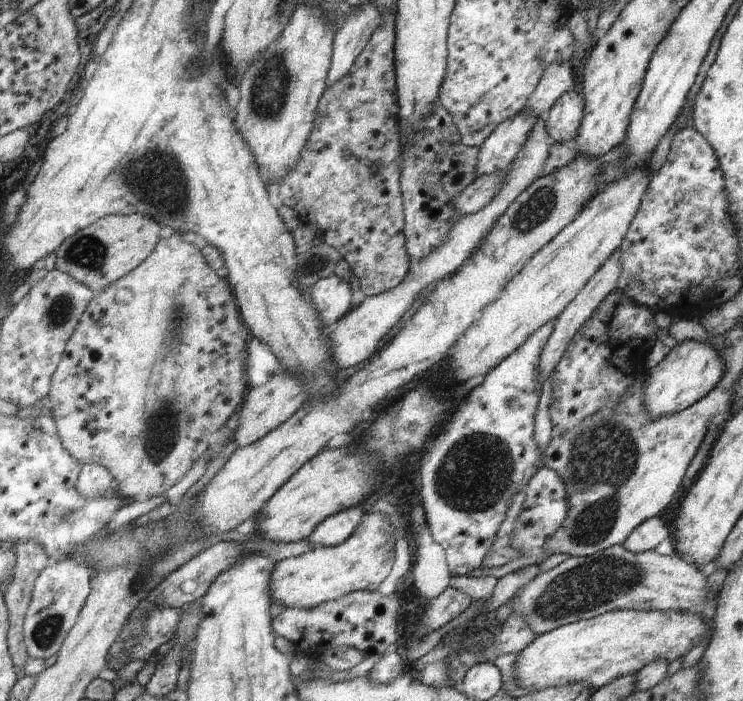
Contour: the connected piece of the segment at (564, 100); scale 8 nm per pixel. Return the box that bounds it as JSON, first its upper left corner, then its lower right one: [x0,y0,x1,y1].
[546,90,585,142]

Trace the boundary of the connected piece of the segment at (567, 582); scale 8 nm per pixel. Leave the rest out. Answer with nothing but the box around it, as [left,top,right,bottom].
[512,545,709,636]

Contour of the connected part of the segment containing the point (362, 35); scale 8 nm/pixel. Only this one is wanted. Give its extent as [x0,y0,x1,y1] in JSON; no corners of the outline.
[328,5,385,87]

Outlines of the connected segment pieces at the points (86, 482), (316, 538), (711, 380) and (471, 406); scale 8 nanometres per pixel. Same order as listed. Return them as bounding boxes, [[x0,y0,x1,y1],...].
[[77,464,116,498],[307,507,363,548],[643,340,723,418],[421,321,556,576]]

